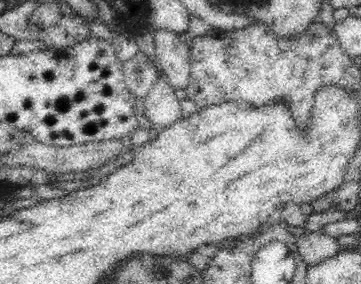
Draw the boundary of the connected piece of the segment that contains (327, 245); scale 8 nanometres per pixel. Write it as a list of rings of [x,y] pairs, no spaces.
[[[323,231],[306,232],[299,237],[296,236],[294,241],[295,253],[308,265],[316,265],[342,250],[338,244],[338,238],[325,234]]]

